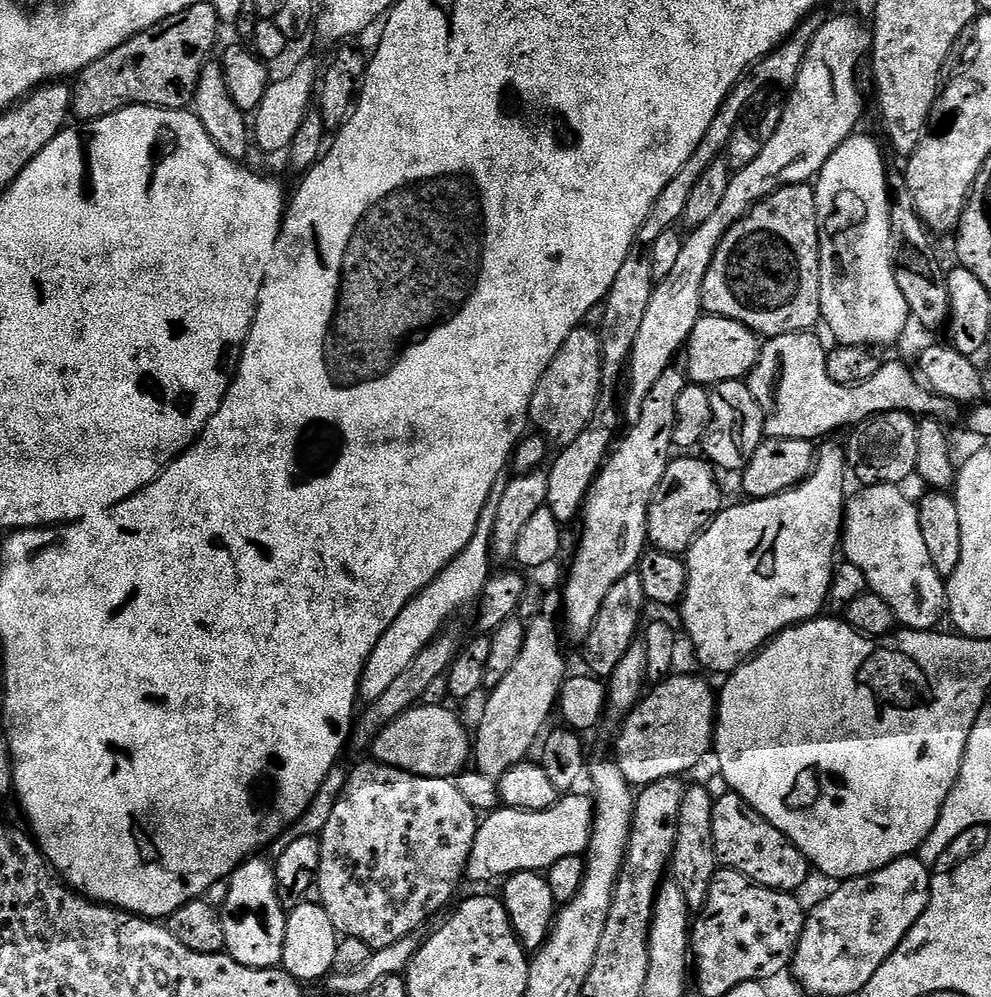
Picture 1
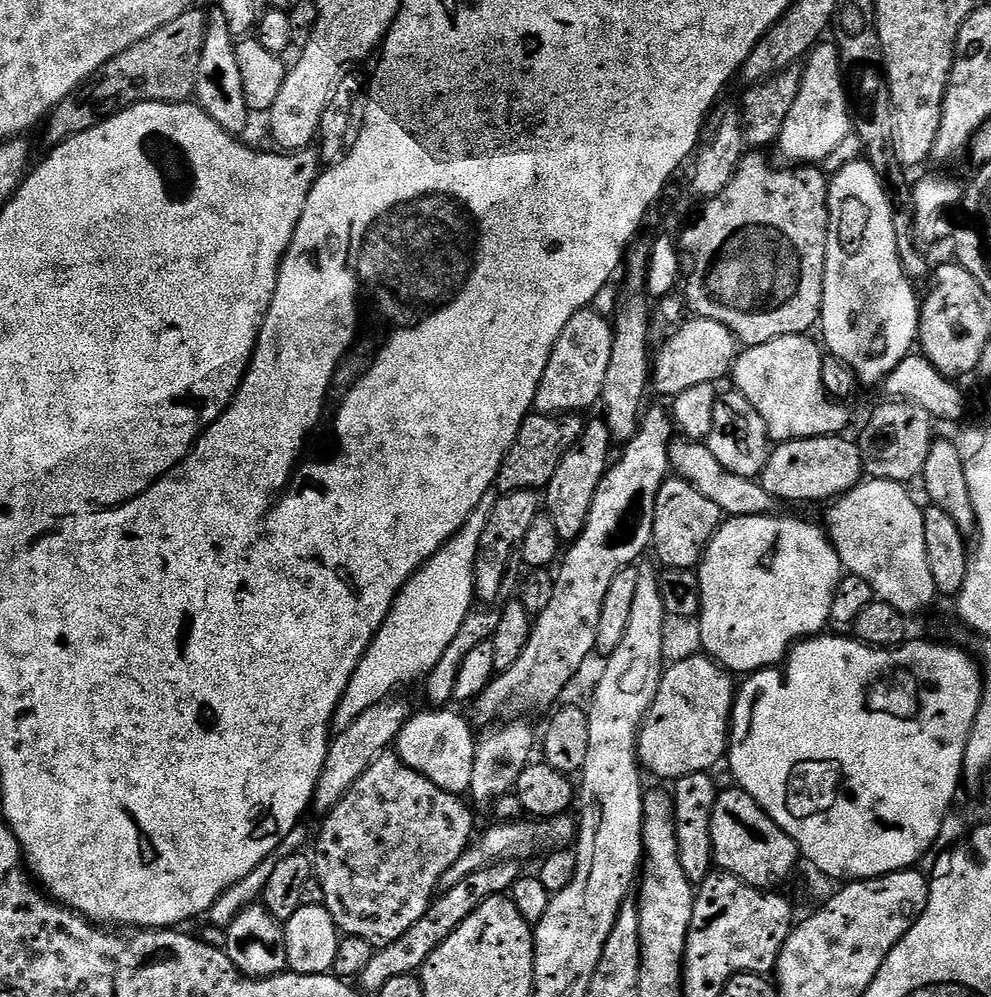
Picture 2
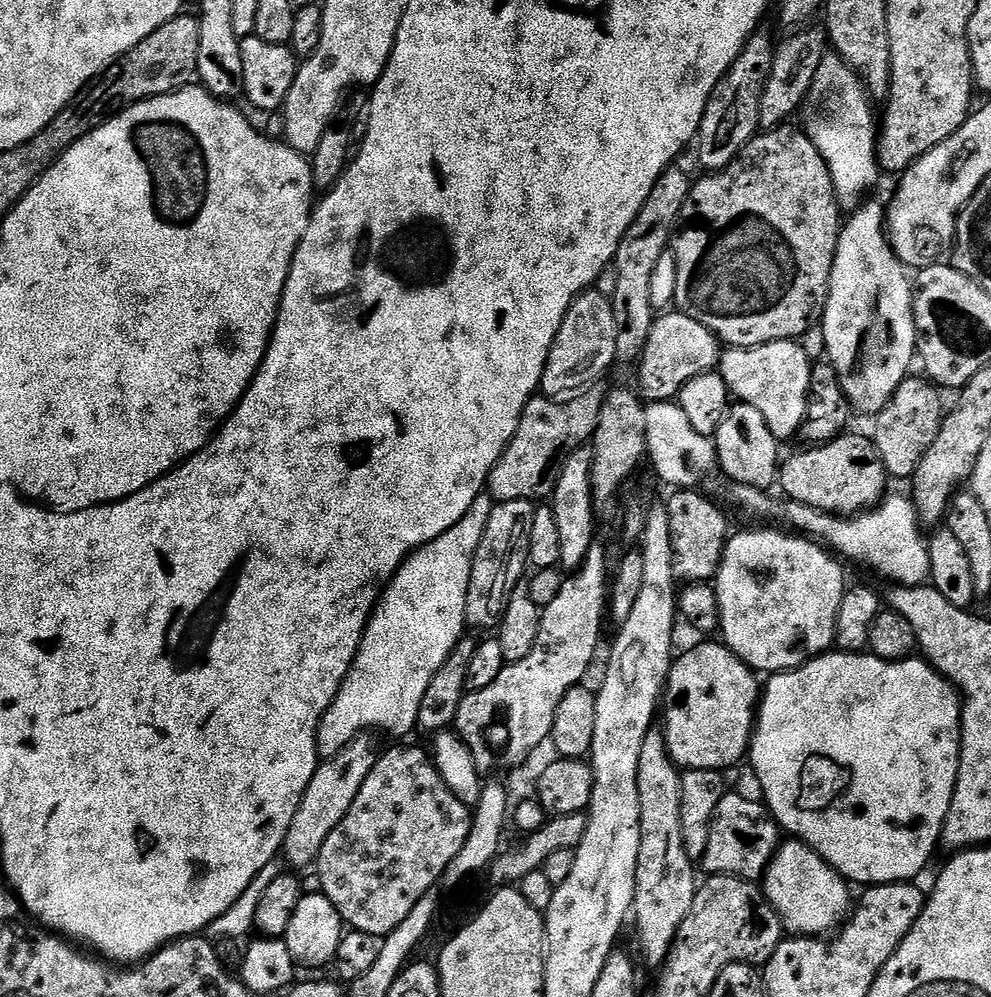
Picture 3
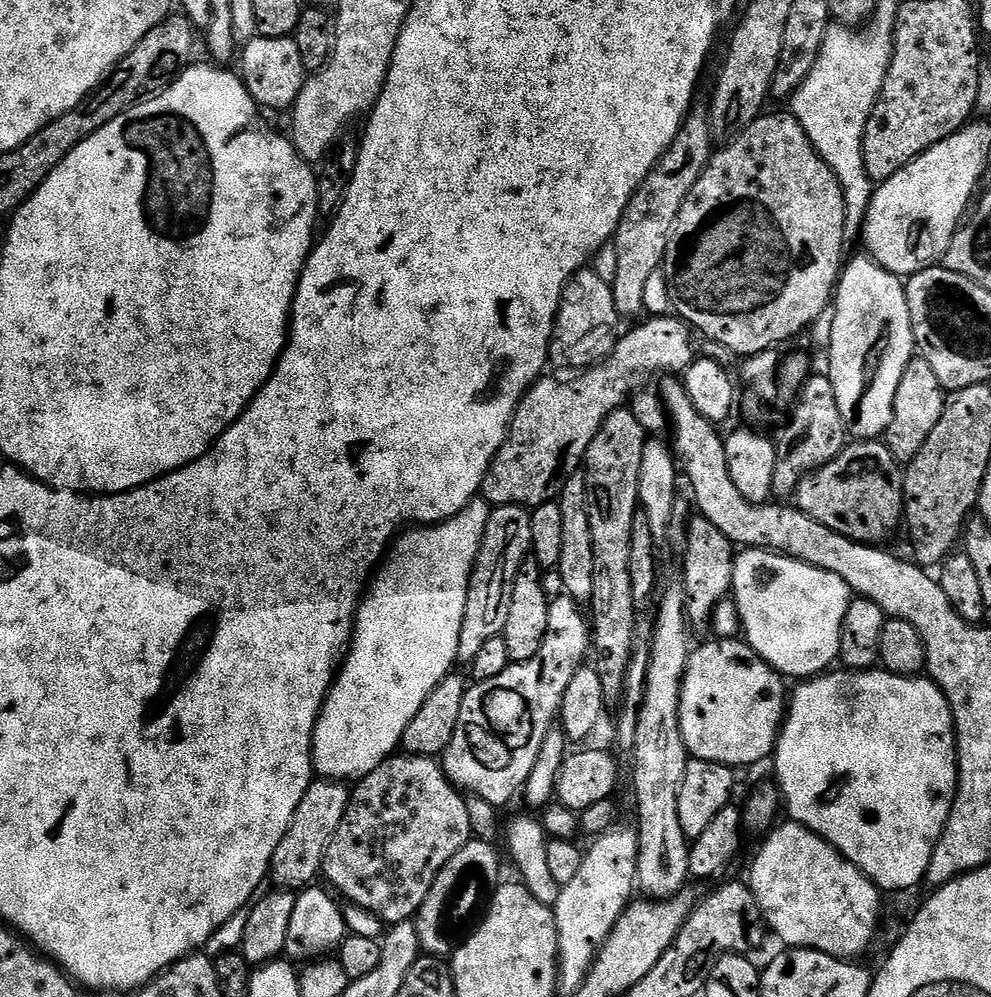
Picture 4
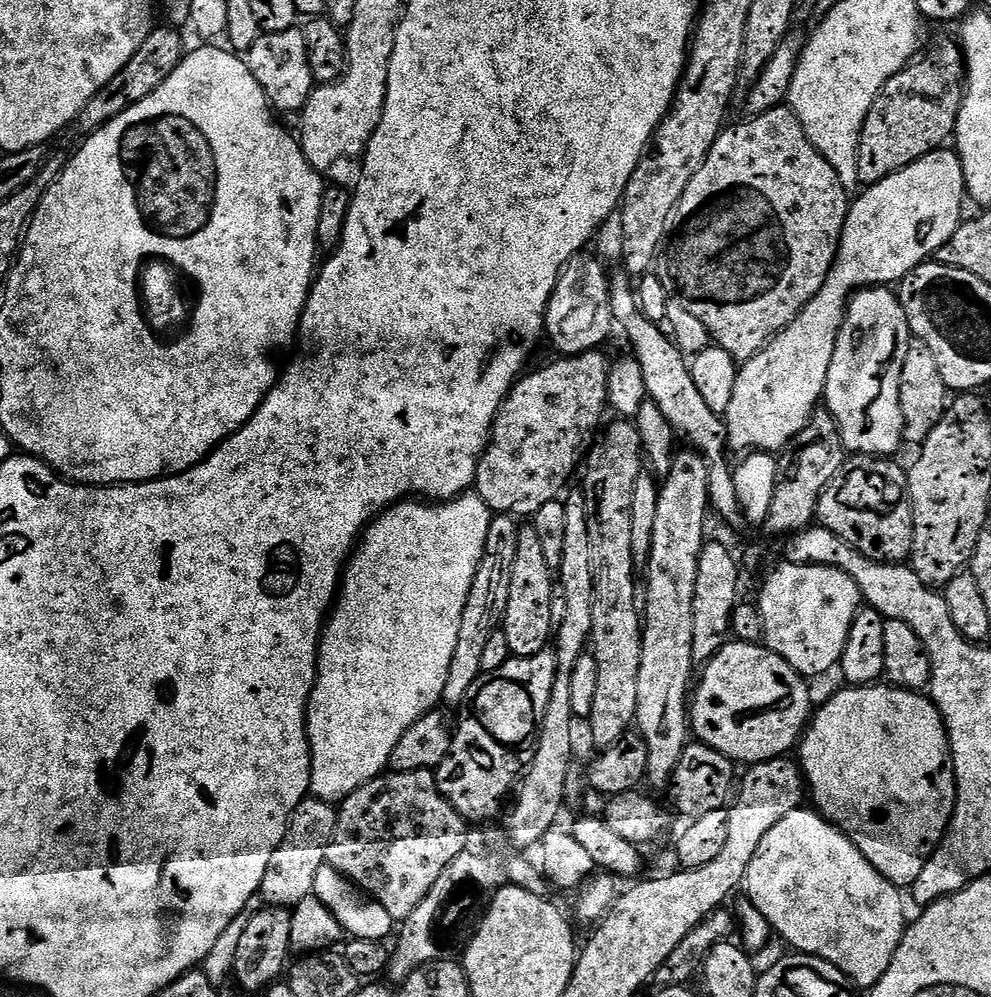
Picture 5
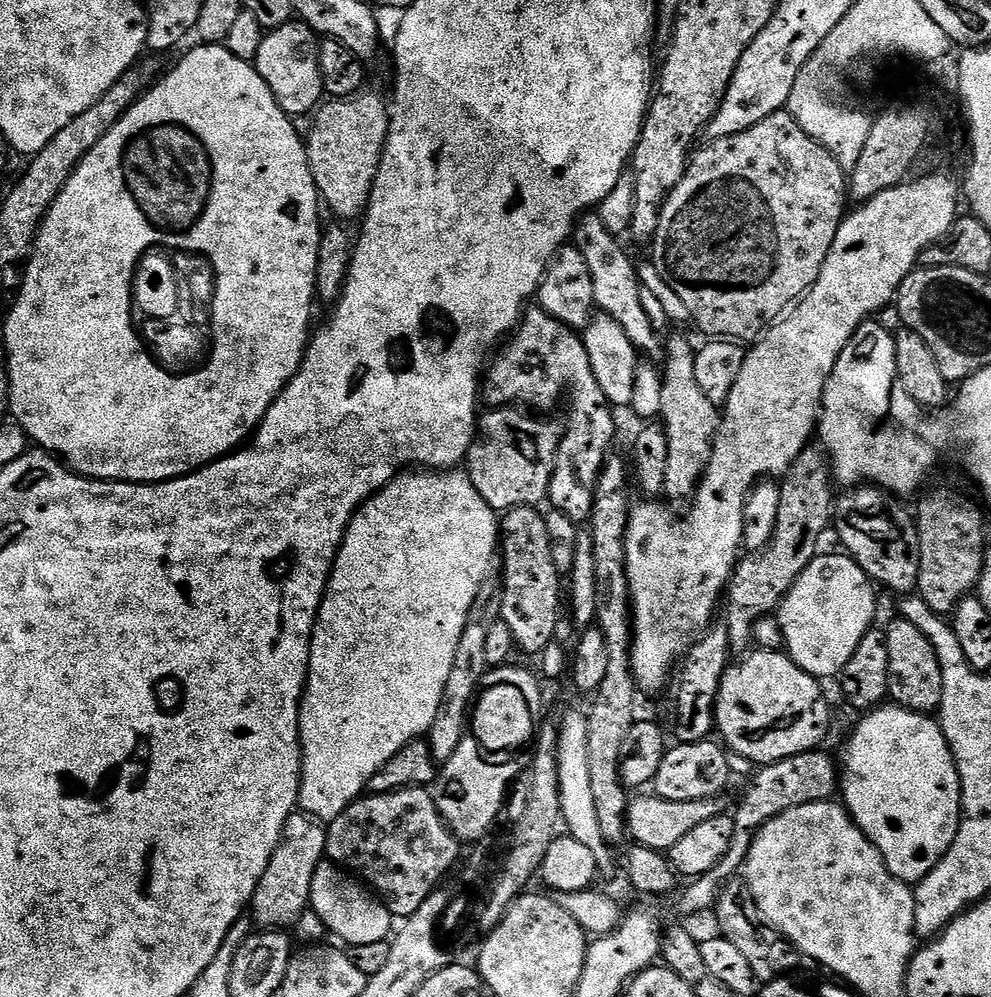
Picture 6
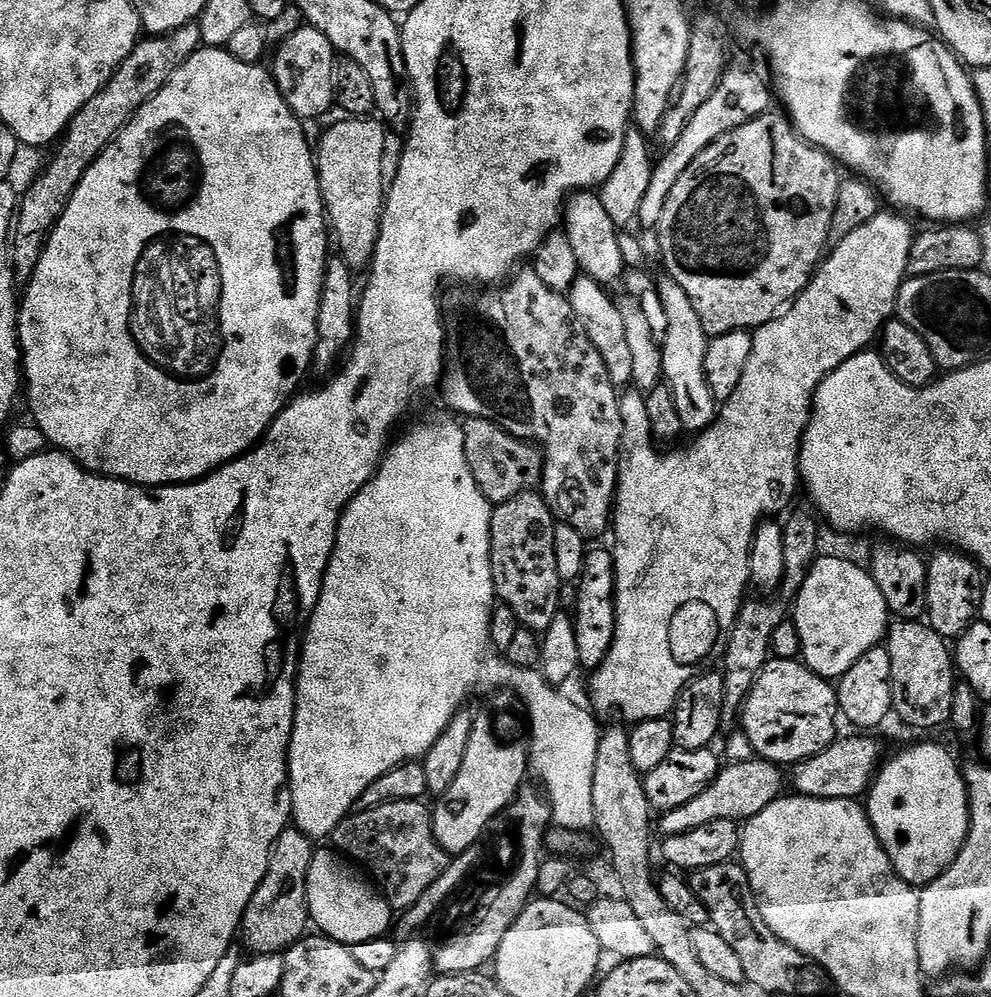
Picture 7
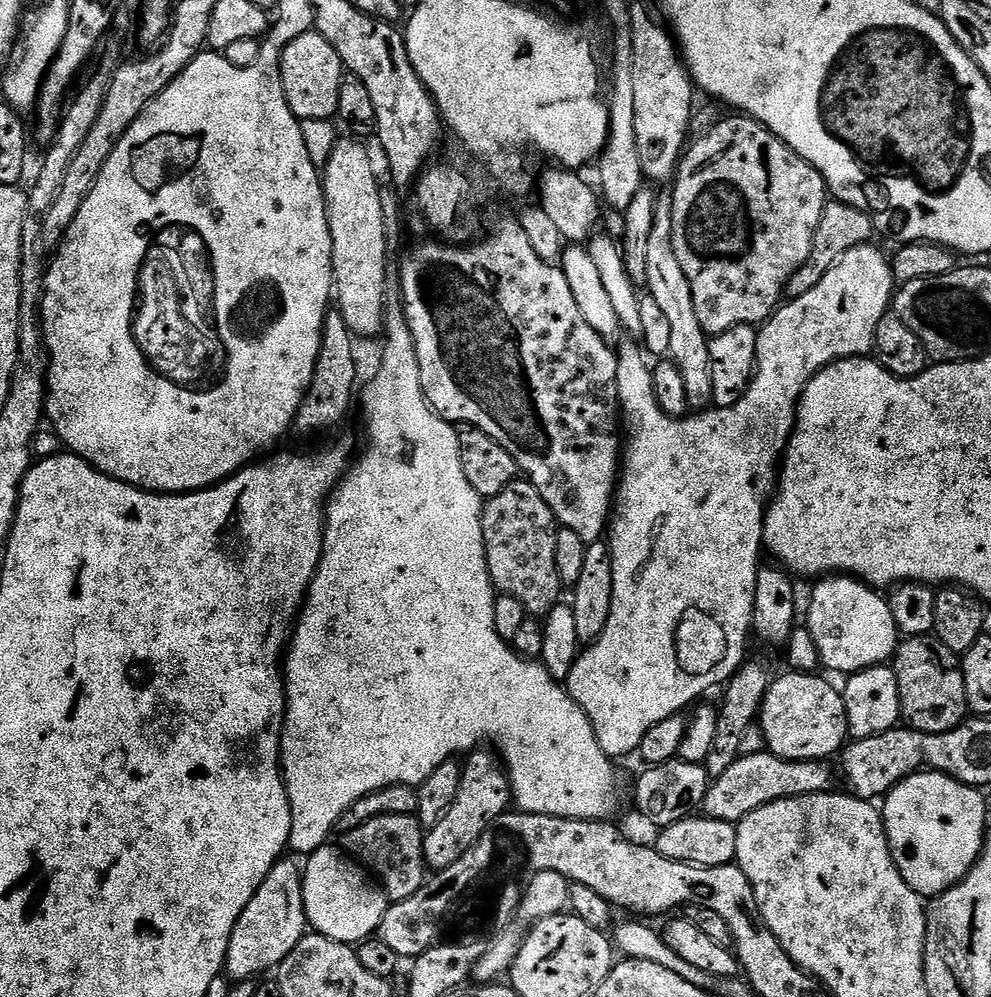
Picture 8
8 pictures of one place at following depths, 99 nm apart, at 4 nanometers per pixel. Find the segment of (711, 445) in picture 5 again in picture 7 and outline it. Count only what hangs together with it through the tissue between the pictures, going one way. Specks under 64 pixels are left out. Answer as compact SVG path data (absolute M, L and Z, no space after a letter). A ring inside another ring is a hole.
M595 191L574 192L568 197L562 209L562 231L566 238L570 238L570 247L578 257L583 275L605 286L612 286L620 275L625 274L623 252L618 246L619 231Z

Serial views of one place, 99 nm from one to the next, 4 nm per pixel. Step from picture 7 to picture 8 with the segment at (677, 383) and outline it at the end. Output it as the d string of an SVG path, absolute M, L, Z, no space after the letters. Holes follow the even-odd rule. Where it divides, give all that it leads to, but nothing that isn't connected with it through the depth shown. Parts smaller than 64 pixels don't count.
M664 194L656 201L654 226L650 226L650 242L646 242L646 292L658 302L670 321L670 350L668 356L682 370L686 382L686 398L689 409L704 410L712 404L714 382L710 366L709 335L702 330L698 314L694 310L694 298L690 294L690 282L674 254L674 218L671 195Z

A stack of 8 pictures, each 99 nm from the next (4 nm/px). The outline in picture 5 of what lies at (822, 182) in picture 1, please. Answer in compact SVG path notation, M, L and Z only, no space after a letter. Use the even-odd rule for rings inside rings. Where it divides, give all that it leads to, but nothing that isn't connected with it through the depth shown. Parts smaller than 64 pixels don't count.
M891 287L865 288L848 301L844 325L830 362L824 400L849 453L892 458L897 455L900 444L905 443L900 379L909 339L906 314L899 295Z

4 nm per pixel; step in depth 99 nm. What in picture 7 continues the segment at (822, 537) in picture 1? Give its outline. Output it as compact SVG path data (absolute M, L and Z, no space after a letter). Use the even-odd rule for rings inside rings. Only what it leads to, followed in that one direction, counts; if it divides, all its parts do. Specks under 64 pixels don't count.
M821 555L812 565L795 598L794 619L798 638L802 638L803 663L829 682L839 681L862 654L881 647L890 627L886 598L882 598L882 590L878 590L871 571L840 556Z

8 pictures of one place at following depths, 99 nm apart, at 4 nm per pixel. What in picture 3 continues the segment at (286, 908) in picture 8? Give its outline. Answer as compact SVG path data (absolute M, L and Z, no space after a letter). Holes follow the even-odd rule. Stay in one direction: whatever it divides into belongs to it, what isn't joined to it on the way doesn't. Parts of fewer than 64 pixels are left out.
M358 735L345 748L338 750L338 754L317 763L314 778L310 778L310 786L306 786L302 802L294 814L294 822L290 822L290 830L286 830L282 856L291 867L293 864L296 868L311 869L320 857L330 830L334 830L334 826L346 818L350 806L354 806L354 798L358 798L358 790L362 790L362 782L366 782L378 759L376 740L372 736L375 735Z

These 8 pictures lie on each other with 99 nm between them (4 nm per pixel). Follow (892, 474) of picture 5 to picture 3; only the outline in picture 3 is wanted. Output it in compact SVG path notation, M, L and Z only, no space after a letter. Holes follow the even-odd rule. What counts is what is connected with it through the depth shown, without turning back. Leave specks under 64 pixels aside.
M841 434L825 444L805 447L805 452L796 452L778 468L778 488L790 500L806 506L814 506L834 516L851 518L880 503L885 495L884 487L890 477L880 465L876 445L867 435L848 436Z

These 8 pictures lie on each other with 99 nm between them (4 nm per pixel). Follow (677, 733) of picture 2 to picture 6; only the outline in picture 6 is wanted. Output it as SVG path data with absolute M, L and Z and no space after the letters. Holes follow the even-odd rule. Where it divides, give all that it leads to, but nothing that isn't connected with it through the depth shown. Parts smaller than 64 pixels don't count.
M752 650L741 660L744 660L741 664L733 663L720 680L715 726L718 736L720 732L719 739L752 766L817 751L832 724L832 712L820 689L821 681L806 674L783 651Z

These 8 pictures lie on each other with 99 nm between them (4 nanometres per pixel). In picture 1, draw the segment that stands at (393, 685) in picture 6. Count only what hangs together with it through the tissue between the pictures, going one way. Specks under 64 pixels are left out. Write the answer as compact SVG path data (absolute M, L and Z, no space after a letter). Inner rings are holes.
M494 515L480 516L472 541L437 574L434 582L427 584L405 606L402 614L398 614L398 618L394 618L394 622L386 630L386 634L382 634L382 638L378 638L378 646L374 646L360 679L359 699L361 701L371 702L382 698L383 692L402 675L402 670L406 670L406 666L410 666L410 662L414 662L414 658L418 658L418 654L427 644L444 631L446 625L451 621L448 619L463 604L470 603L469 605L471 605L479 597L480 591L486 586L488 577L494 571L493 534Z

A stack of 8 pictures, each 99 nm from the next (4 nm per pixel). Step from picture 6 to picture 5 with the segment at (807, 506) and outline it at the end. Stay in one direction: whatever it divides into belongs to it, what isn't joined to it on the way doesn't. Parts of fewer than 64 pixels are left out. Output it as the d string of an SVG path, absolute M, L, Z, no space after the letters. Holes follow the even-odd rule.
M817 410L810 422L779 453L776 461L774 499L770 502L770 514L764 519L763 527L772 536L787 538L804 528L813 527L818 502L826 486L844 468L846 449L836 419L827 410Z

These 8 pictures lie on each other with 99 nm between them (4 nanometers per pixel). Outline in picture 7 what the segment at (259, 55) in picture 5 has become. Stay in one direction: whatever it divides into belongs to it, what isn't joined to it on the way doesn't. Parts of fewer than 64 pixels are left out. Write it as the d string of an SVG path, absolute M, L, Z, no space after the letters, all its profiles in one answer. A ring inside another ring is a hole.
M302 26L296 33L290 34L275 49L276 61L270 64L272 76L276 79L278 90L282 94L282 98L290 106L290 110L295 116L300 117L304 122L319 121L319 116L327 114L336 104L336 61L338 53L333 48L330 38L326 38L326 34L322 34L316 28L311 26Z

